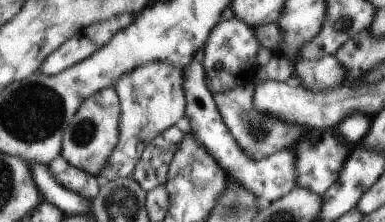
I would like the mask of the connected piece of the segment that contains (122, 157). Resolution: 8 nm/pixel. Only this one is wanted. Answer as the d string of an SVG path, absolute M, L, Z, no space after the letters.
M152 61L137 67L128 75L120 76L116 80L115 90L119 94L121 102L122 123L118 144L112 150L111 159L108 160L104 172L98 177L102 182L118 180L120 178L132 177L132 170L140 159L140 154L160 132L167 131L169 127L185 116L186 94L183 84L185 77L182 70L171 66L167 61Z

